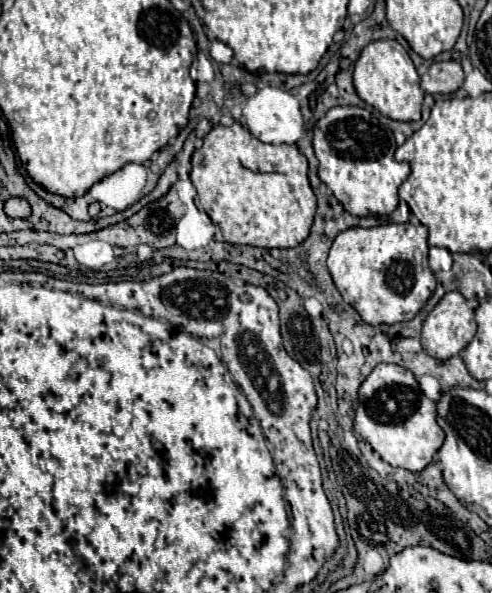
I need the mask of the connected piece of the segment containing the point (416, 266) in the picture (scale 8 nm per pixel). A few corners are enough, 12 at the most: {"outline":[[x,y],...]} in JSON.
{"outline":[[427,229],[335,237],[327,267],[365,323],[413,319],[435,289]]}

